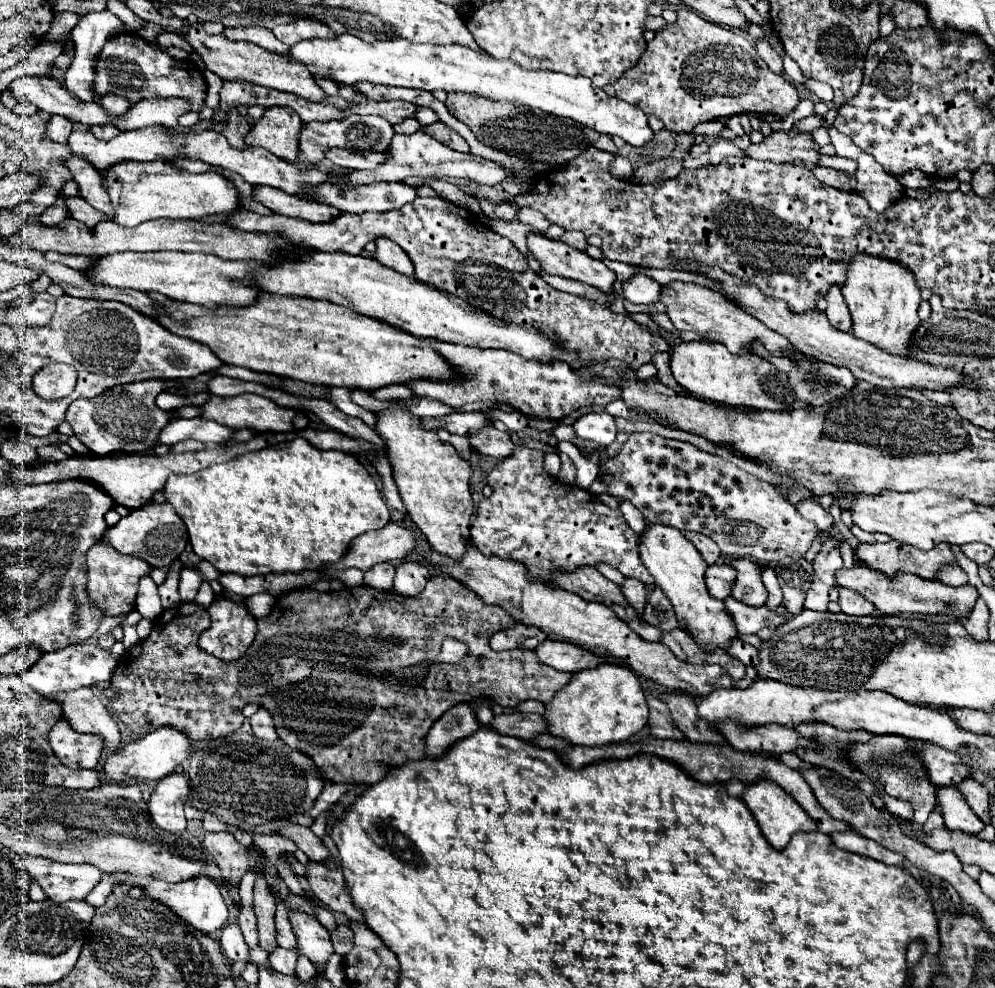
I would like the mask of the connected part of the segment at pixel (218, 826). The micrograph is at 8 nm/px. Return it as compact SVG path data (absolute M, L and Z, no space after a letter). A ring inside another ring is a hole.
M207 815L203 819L203 828L209 832L224 832L227 831L227 823L219 820L215 816Z

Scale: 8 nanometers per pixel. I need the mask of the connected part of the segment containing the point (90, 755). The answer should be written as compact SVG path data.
M60 718L50 730L50 746L58 760L70 770L96 768L100 760L100 738L76 732L64 718Z

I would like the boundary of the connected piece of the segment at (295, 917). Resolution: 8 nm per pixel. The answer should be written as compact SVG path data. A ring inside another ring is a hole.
M288 912L294 934L298 936L298 948L306 954L318 968L324 968L328 956L334 952L330 942L330 932L316 920L316 916L308 916L306 912Z

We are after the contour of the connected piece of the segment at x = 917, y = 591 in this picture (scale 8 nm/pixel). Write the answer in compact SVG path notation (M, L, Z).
M856 562L852 568L840 568L836 572L836 584L844 586L844 588L852 588L856 592L862 592L862 596L866 596L874 604L874 608L878 608L880 612L884 612L888 616L894 616L898 612L920 612L920 614L948 612L948 614L968 616L974 606L974 600L978 598L978 590L970 584L966 584L962 588L950 588L936 580L922 580L922 578L906 574L906 572L888 576L864 562Z

